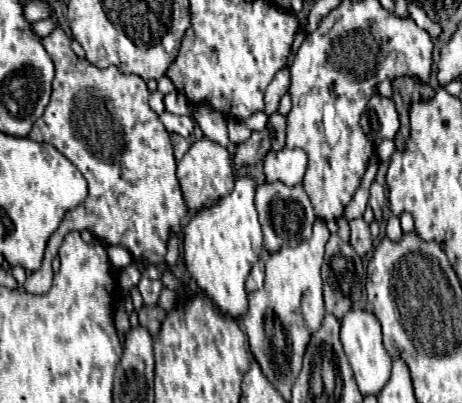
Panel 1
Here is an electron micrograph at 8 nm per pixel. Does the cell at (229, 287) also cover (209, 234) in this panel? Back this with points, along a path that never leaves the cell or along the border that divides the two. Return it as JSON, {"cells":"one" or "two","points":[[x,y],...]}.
{"cells":"one","points":[[232,286],[216,234]]}

